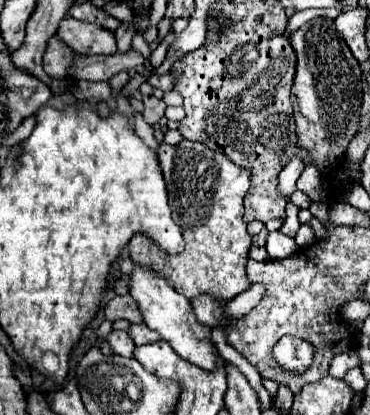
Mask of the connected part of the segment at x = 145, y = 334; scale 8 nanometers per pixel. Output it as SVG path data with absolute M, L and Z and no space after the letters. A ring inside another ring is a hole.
M126 319L114 321L114 329L124 329L124 331L128 331L128 333L132 335L132 339L134 339L136 345L140 345L140 343L152 343L152 341L158 341L158 339L160 339L160 337L156 335L156 331L148 329L144 323L130 323L130 321L126 321Z

